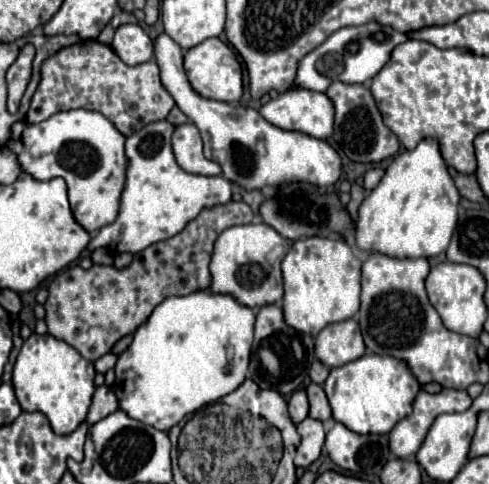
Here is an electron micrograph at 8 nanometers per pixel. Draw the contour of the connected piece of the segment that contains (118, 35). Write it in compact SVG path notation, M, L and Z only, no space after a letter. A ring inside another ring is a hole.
M121 24L115 30L111 48L129 66L137 66L153 58L153 42L139 24Z

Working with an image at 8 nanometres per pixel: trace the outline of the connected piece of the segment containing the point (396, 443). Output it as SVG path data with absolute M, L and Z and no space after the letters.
M443 388L439 394L429 394L425 390L419 392L413 400L413 412L399 420L395 428L389 432L391 452L395 456L413 456L423 444L427 430L433 420L445 412L463 412L463 408L471 406L471 396L465 390Z

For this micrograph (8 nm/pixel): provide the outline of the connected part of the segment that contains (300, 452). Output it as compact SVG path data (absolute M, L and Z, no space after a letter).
M305 418L297 426L297 432L301 436L301 444L297 448L295 466L307 468L309 464L313 464L321 456L321 446L323 446L323 440L325 440L325 428L319 420Z

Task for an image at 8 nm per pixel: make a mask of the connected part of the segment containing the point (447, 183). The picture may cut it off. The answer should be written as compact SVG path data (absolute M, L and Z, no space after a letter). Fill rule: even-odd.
M423 138L417 148L403 150L389 164L381 182L371 190L371 194L361 202L357 222L355 222L355 244L359 250L379 252L391 258L433 258L447 250L451 234L457 226L457 208L459 192L453 184L453 178L447 172L447 166L441 158L439 144L435 138Z

